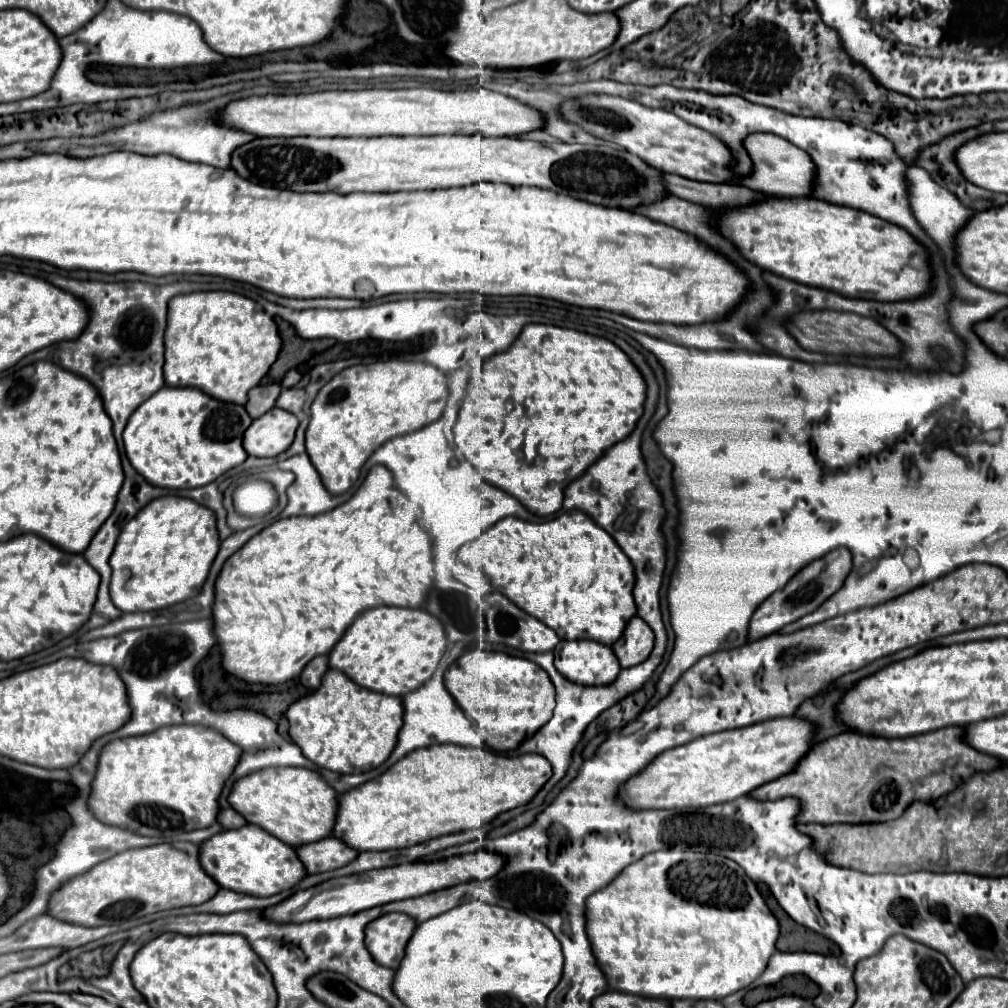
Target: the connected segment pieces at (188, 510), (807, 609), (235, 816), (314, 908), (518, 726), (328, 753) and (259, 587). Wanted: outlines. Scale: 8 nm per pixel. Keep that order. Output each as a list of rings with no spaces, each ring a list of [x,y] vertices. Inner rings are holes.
[[[180,496],[152,500],[120,532],[110,558],[110,596],[122,612],[152,612],[200,592],[218,554],[220,538],[210,508]]]
[[[836,548],[832,552],[828,552],[826,556],[810,562],[808,566],[804,566],[782,590],[774,592],[770,598],[766,598],[758,610],[754,612],[752,620],[750,620],[750,642],[770,636],[774,632],[778,632],[780,628],[784,628],[786,624],[814,612],[822,602],[826,602],[834,592],[838,592],[846,580],[846,576],[852,570],[852,554],[848,548]]]
[[[232,808],[222,810],[222,812],[220,812],[220,816],[218,816],[218,822],[220,822],[226,830],[230,830],[230,828],[242,828],[242,826],[246,826],[246,824],[248,824],[248,822],[246,822],[246,818],[244,818],[242,814],[238,814],[236,810],[232,810]]]
[[[478,850],[472,854],[460,854],[460,856],[440,858],[432,862],[410,862],[410,864],[400,864],[384,870],[370,870],[354,876],[332,878],[308,890],[300,890],[294,896],[280,902],[278,906],[268,908],[264,914],[276,922],[308,922],[308,920],[326,920],[326,918],[336,918],[344,914],[356,914],[360,910],[368,910],[386,902],[416,898],[468,880],[494,878],[504,868],[504,864],[506,864],[506,858],[502,854]]]
[[[478,648],[464,652],[452,664],[446,676],[446,688],[466,716],[474,720],[486,746],[498,752],[514,750],[524,740],[532,738],[552,718],[556,704],[554,684],[538,664],[504,652],[486,652]]]
[[[332,668],[326,672],[318,690],[296,700],[286,712],[290,738],[300,746],[304,756],[320,768],[342,774],[358,774],[378,768],[396,746],[402,716],[402,698],[360,688],[346,674]]]
[[[374,466],[362,486],[356,490],[356,494],[340,504],[338,508],[326,512],[326,514],[316,514],[316,516],[290,516],[282,518],[268,528],[264,528],[260,534],[256,534],[252,540],[248,540],[236,554],[232,554],[224,566],[222,572],[216,580],[216,604],[214,604],[214,622],[216,622],[216,638],[218,646],[222,650],[222,666],[226,672],[246,680],[246,682],[258,682],[258,684],[282,684],[286,680],[292,680],[300,676],[304,666],[320,656],[328,654],[334,644],[344,636],[346,628],[354,622],[358,614],[364,610],[370,610],[374,606],[410,606],[410,608],[420,608],[426,602],[426,596],[434,584],[434,558],[432,558],[432,540],[430,536],[420,528],[416,520],[416,512],[410,504],[410,500],[396,488],[392,472],[386,466]]]

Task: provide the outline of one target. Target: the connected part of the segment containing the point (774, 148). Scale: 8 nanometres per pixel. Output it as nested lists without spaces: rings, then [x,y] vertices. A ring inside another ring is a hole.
[[[772,134],[748,136],[744,146],[748,148],[748,154],[752,156],[754,174],[750,178],[742,178],[730,184],[748,184],[748,188],[760,188],[760,192],[772,192],[772,196],[790,196],[790,198],[812,196],[814,182],[816,182],[816,166],[804,150]]]

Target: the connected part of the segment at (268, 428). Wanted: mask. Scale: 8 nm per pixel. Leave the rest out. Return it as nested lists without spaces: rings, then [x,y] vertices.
[[[272,408],[258,420],[250,424],[250,428],[244,434],[244,448],[248,456],[278,456],[294,440],[298,418],[290,412],[284,412],[282,408]]]

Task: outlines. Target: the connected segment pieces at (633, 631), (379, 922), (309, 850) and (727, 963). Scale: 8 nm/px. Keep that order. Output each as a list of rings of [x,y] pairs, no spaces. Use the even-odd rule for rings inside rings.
[[[634,616],[628,622],[622,638],[612,646],[622,668],[632,668],[636,664],[642,664],[650,656],[652,648],[654,648],[654,632],[638,616]]]
[[[400,912],[384,914],[366,926],[366,948],[378,964],[396,970],[404,958],[404,948],[414,930],[414,918]]]
[[[328,836],[320,842],[312,842],[308,846],[296,848],[300,860],[306,864],[308,874],[318,874],[326,870],[336,870],[342,868],[344,864],[352,862],[358,856],[358,850],[350,848],[342,840]]]
[[[690,850],[652,852],[636,864],[630,864],[616,880],[588,898],[586,918],[586,932],[594,956],[598,958],[610,988],[648,998],[722,1000],[728,994],[750,986],[766,970],[780,932],[778,920],[766,906],[756,884],[734,860],[712,852],[702,854]],[[700,886],[706,888],[706,898],[702,892],[696,892]]]

